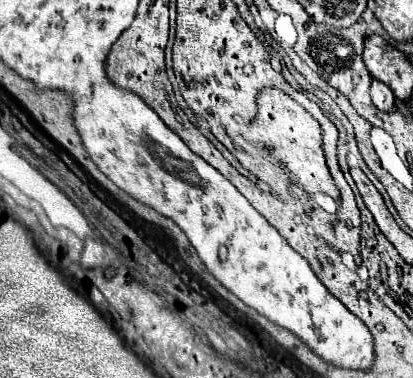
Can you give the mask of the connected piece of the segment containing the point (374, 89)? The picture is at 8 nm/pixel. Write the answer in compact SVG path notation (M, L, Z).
M381 80L371 82L371 98L373 98L373 104L383 112L391 112L395 106L395 96L391 88Z

